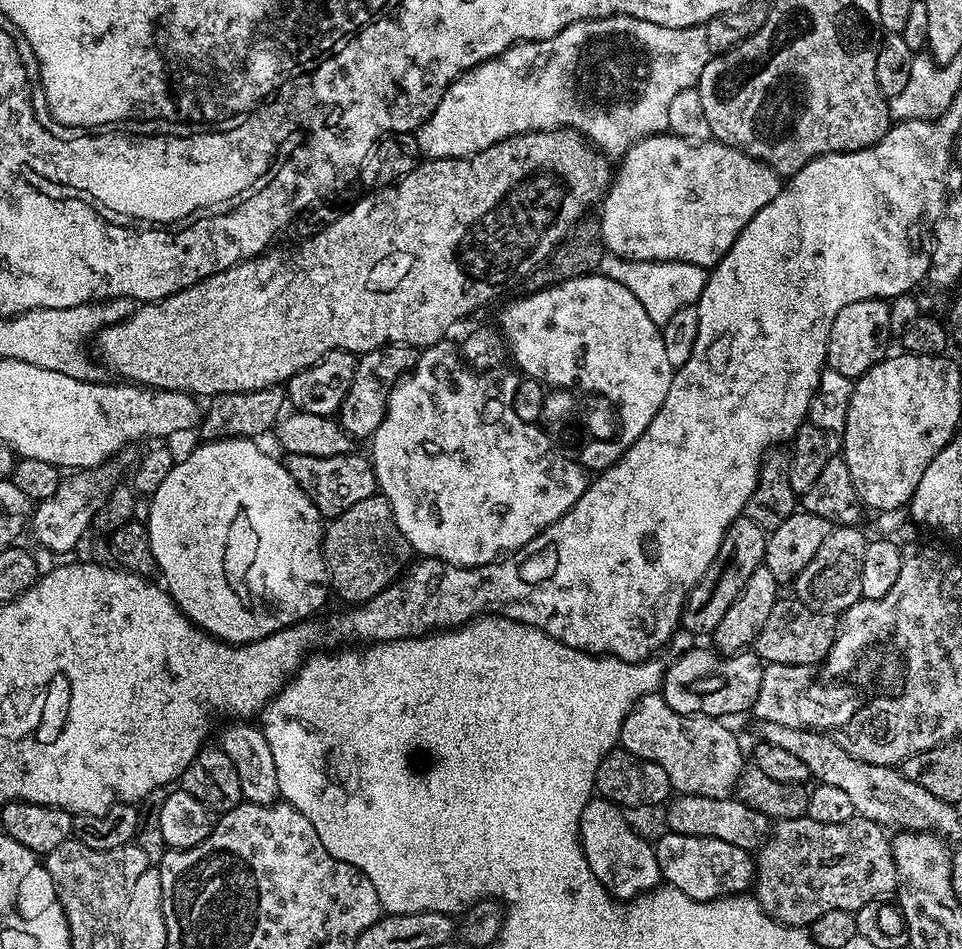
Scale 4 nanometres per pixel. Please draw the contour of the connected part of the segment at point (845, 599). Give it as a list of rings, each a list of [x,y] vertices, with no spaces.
[[[836,526],[829,531],[828,537],[818,546],[814,558],[806,562],[806,566],[798,573],[794,581],[795,599],[800,600],[805,608],[811,608],[814,612],[825,614],[842,614],[850,606],[854,606],[862,599],[860,594],[860,575],[862,574],[862,558],[866,554],[868,540],[863,531],[856,526]]]

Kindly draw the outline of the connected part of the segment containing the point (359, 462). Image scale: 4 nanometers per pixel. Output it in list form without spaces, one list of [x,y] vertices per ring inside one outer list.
[[[294,452],[283,457],[282,463],[288,473],[298,482],[300,489],[314,502],[321,517],[331,518],[340,516],[354,502],[373,495],[377,491],[376,474],[371,463],[353,454],[337,454],[334,456],[307,456],[301,452]]]

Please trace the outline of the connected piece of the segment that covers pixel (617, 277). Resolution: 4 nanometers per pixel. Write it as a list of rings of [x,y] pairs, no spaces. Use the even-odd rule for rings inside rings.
[[[606,252],[597,271],[626,286],[650,320],[661,328],[679,309],[689,307],[698,298],[707,280],[707,269],[684,261],[630,260]]]

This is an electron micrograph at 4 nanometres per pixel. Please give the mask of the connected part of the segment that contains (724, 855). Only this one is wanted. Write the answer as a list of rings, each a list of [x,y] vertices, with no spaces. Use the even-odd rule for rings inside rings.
[[[665,831],[663,835],[656,840],[654,863],[660,867],[660,875],[665,885],[682,890],[682,894],[695,900],[712,900],[717,896],[744,894],[749,891],[754,880],[754,860],[745,849],[735,848],[730,846],[730,842],[722,842],[709,836],[691,836],[670,831]]]

